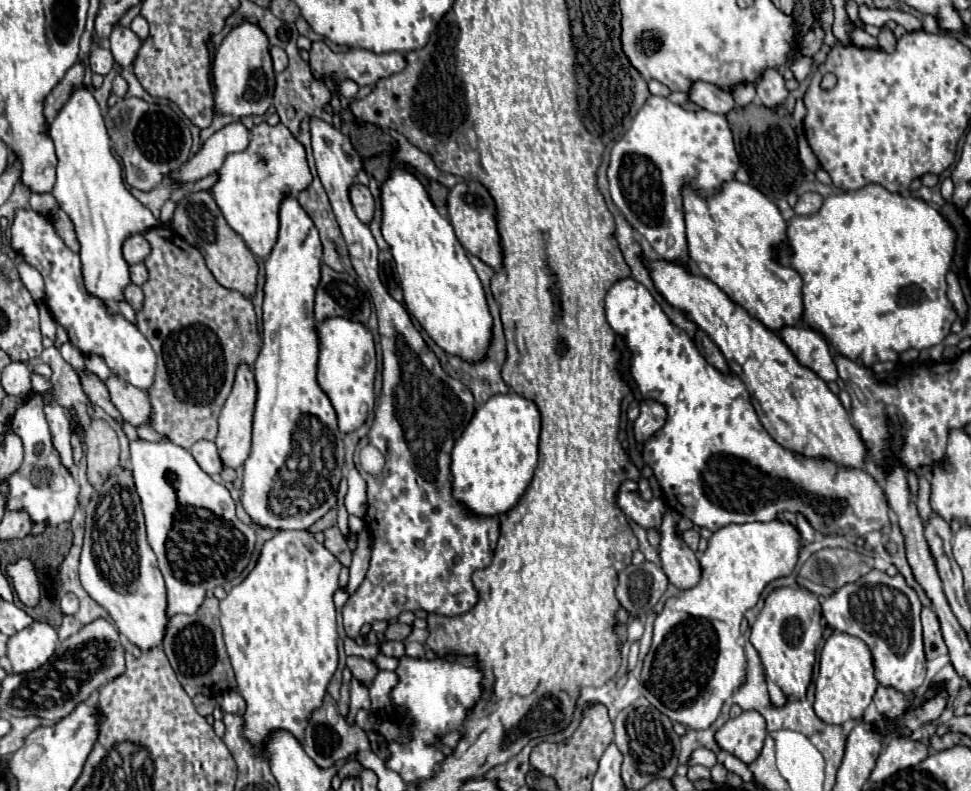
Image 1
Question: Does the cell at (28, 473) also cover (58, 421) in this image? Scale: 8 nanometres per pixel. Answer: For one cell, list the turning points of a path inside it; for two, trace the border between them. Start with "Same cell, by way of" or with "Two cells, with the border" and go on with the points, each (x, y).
Two cells, with the border (44, 395), (44, 411), (49, 423), (54, 447), (59, 452), (63, 466), (68, 471), (73, 472)

